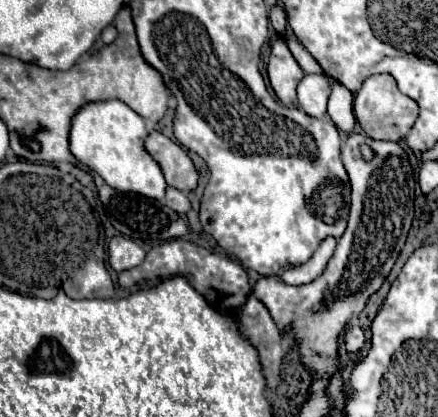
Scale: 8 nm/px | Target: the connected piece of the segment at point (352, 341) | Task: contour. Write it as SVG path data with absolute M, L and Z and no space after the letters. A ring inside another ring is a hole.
M349 323L347 329L345 329L345 349L349 353L355 353L355 351L361 351L361 347L365 345L365 333L359 325L355 323Z

